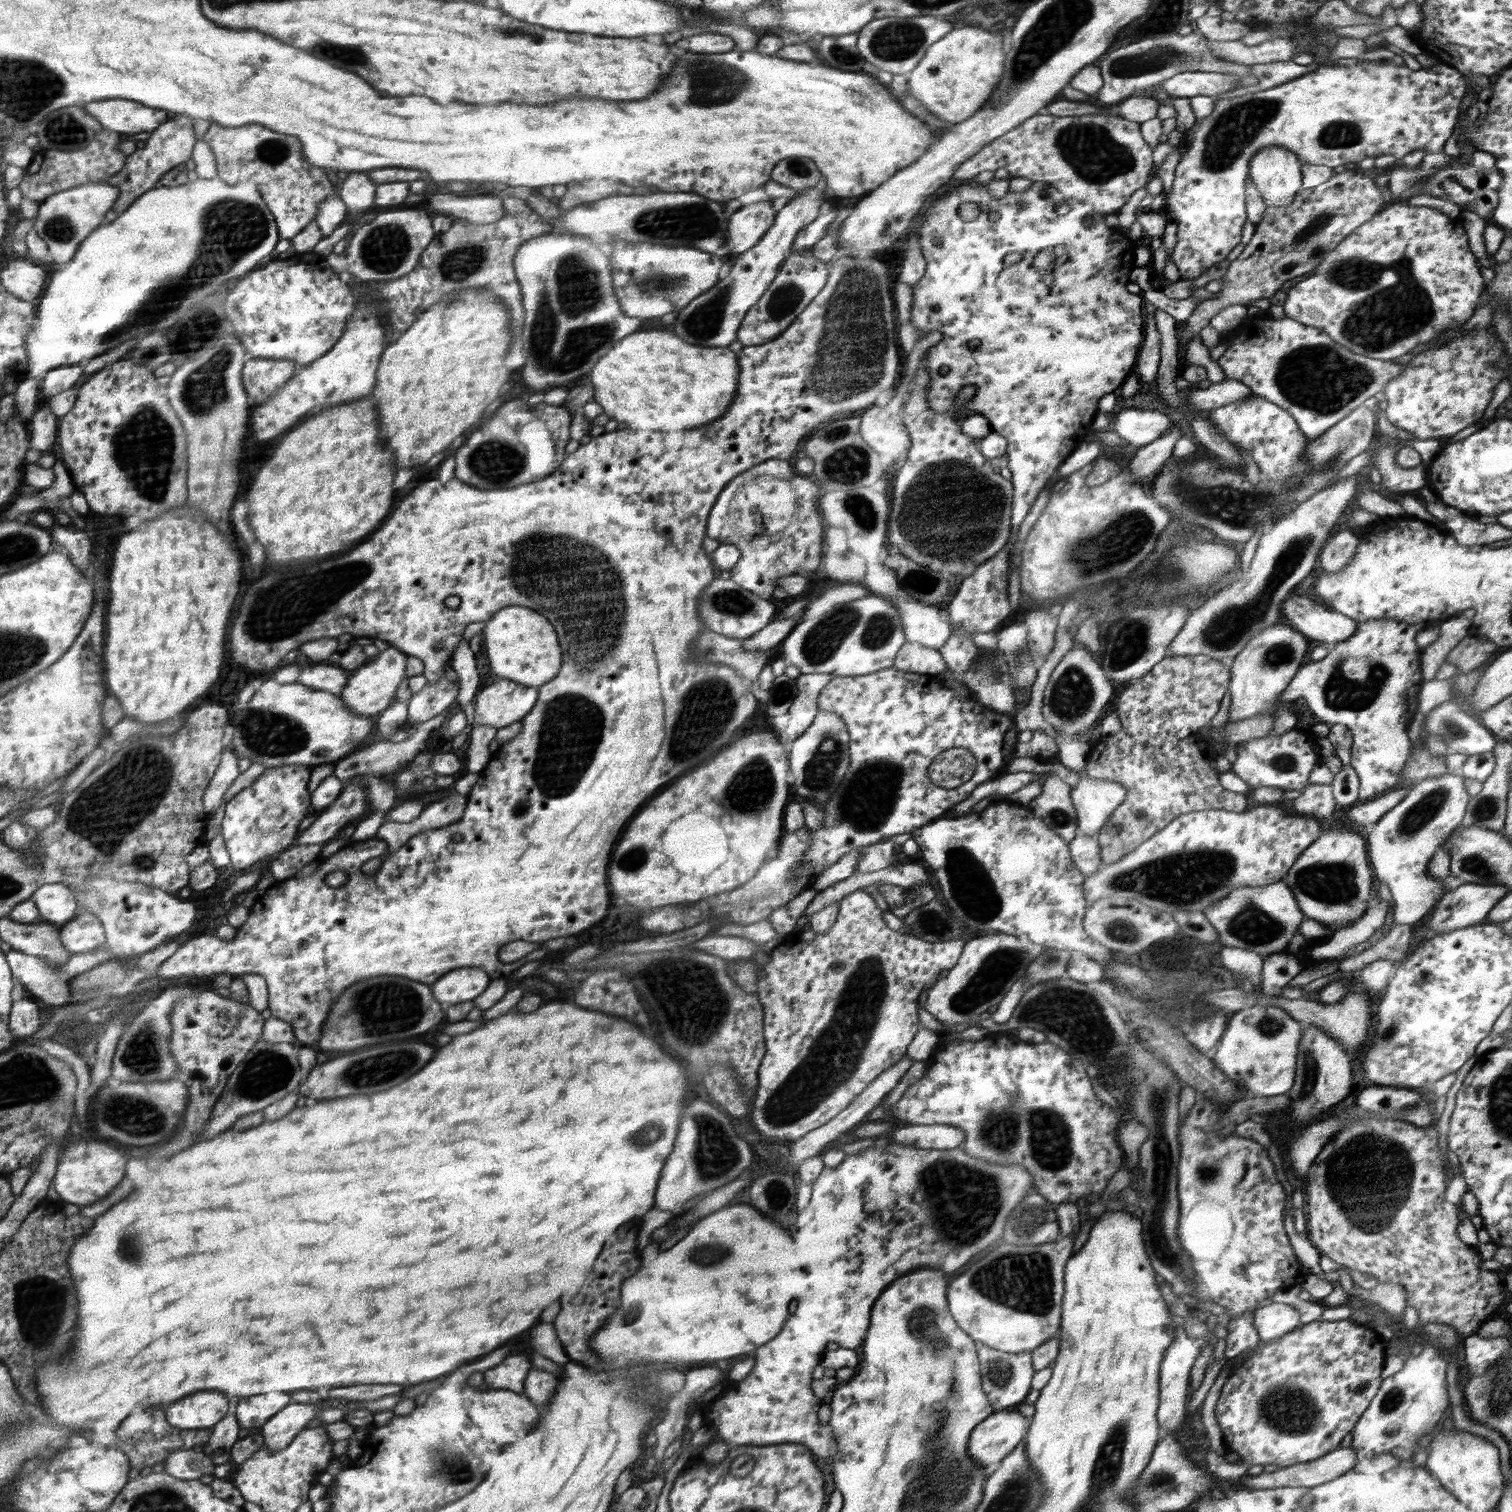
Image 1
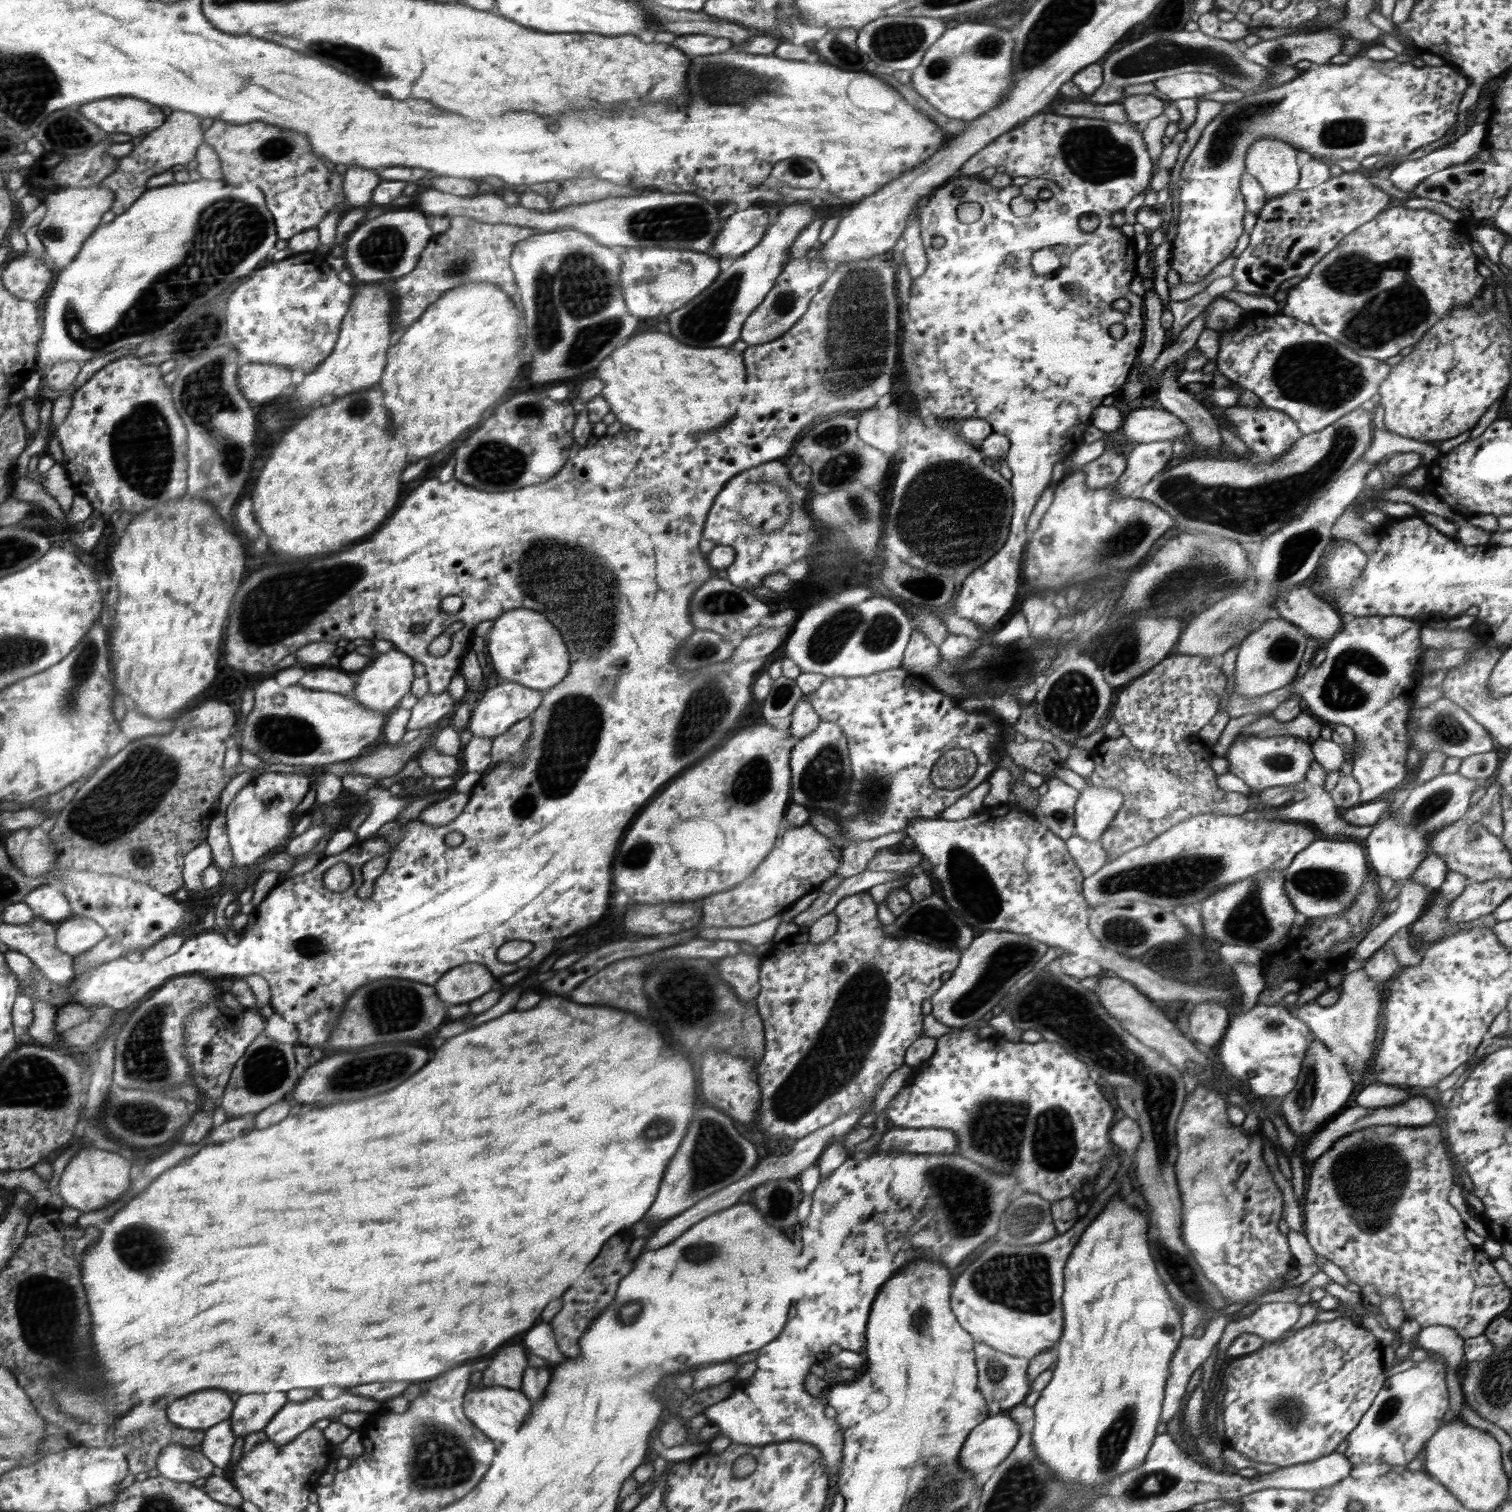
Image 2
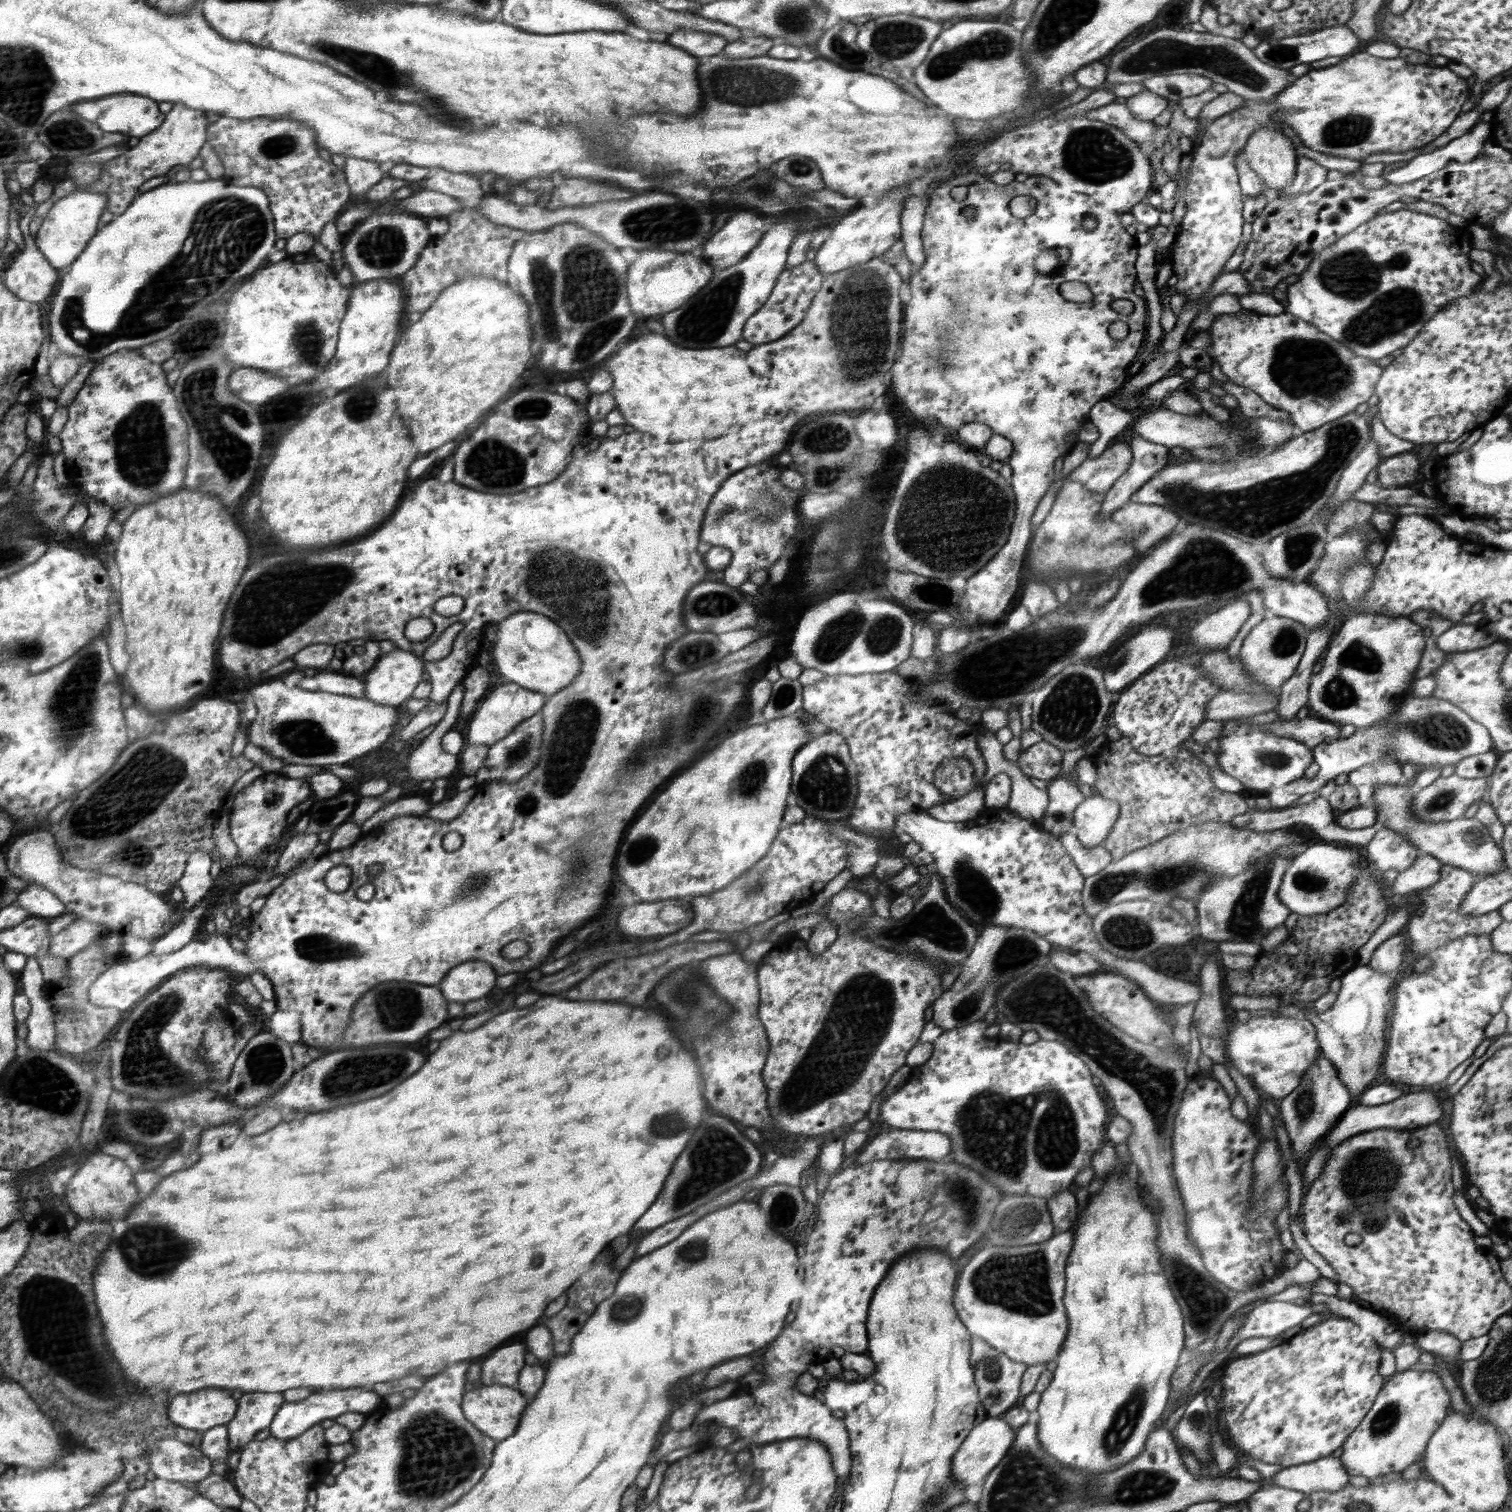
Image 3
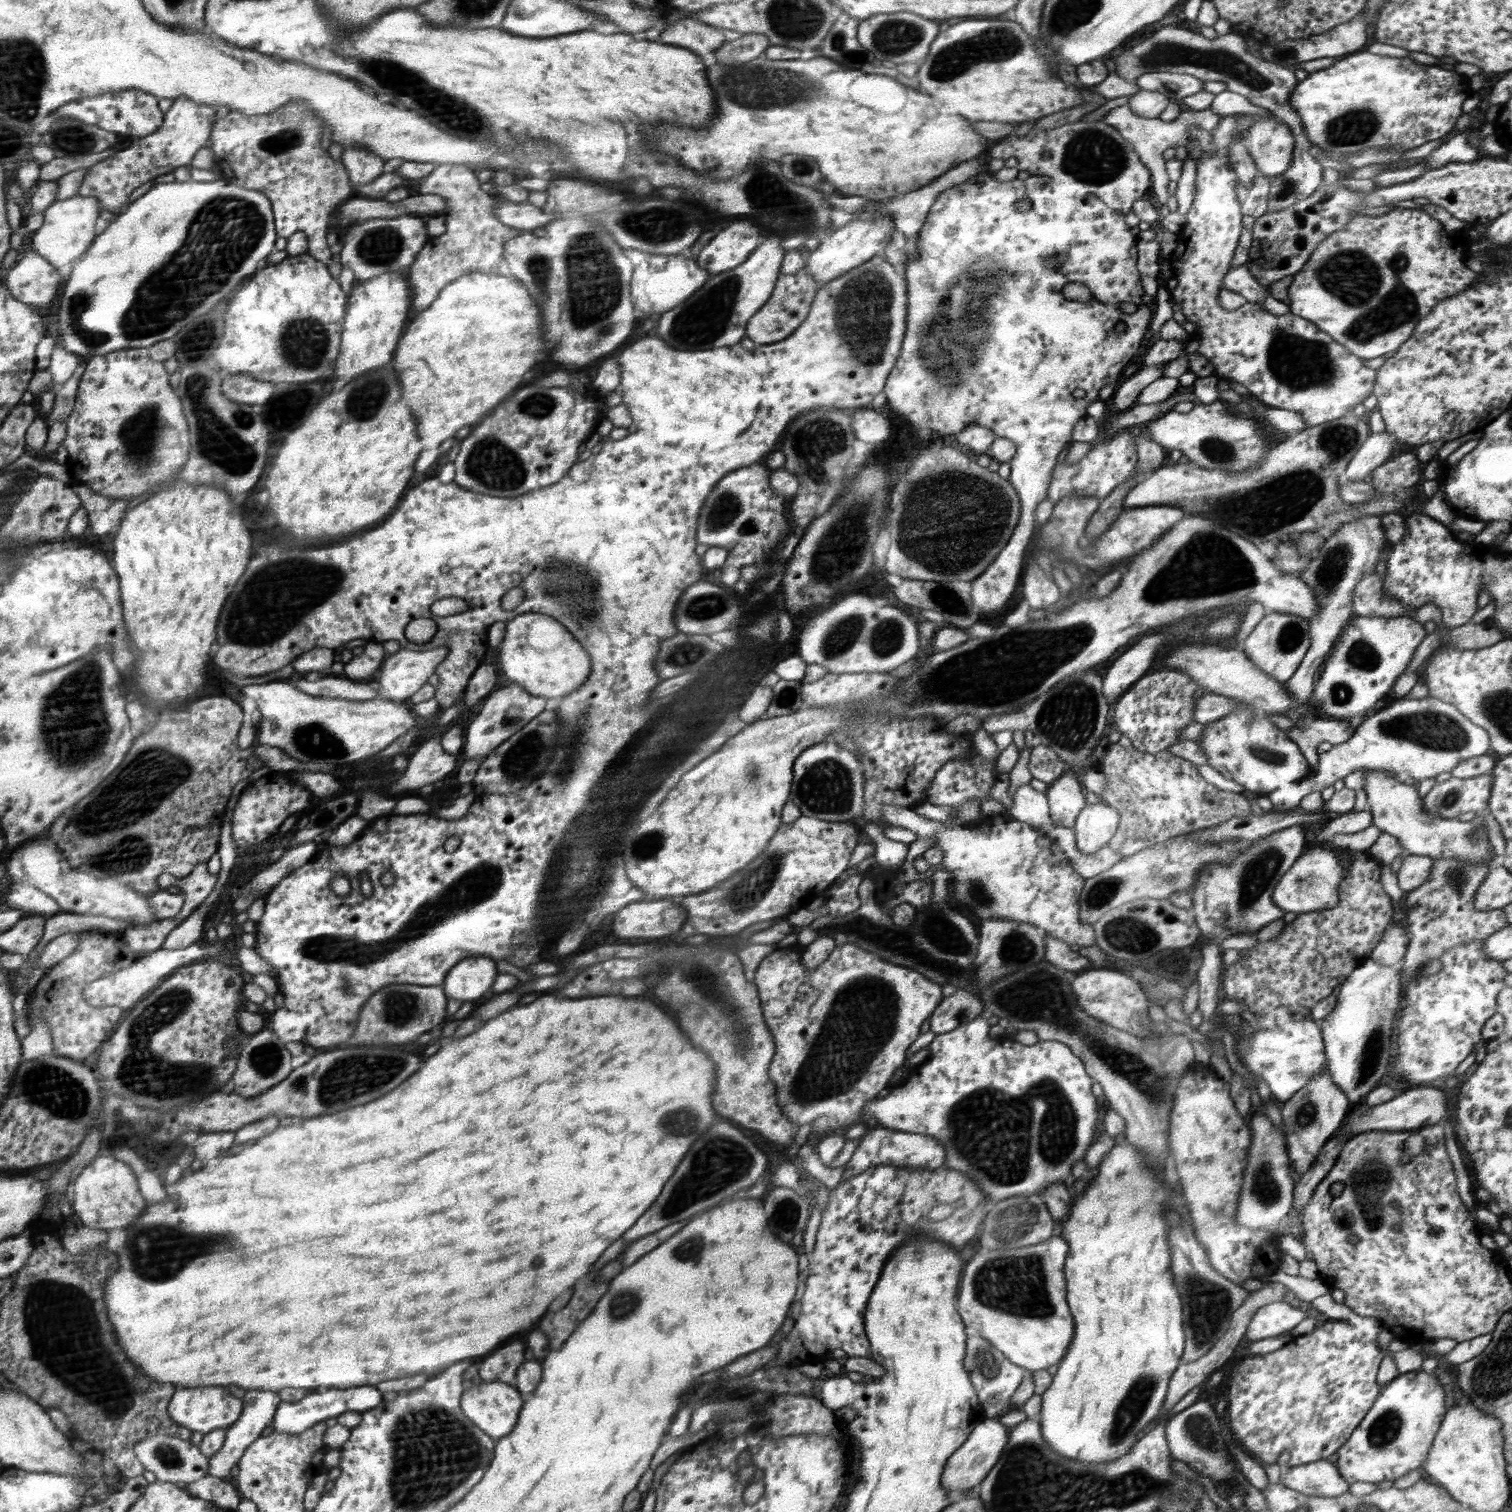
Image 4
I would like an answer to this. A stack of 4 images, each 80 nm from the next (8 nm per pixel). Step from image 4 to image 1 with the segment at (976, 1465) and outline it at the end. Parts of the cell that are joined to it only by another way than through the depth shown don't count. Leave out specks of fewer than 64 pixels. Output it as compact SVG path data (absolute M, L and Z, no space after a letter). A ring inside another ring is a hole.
M1017 1407L994 1411L973 1430L969 1438L969 1457L984 1468L1004 1460L1019 1449L1029 1422Z

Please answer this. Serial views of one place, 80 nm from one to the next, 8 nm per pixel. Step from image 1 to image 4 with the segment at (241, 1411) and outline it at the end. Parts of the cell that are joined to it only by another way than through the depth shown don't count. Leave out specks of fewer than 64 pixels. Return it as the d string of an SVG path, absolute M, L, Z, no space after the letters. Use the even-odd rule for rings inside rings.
M248 1390L248 1394L241 1399L245 1405L244 1412L232 1426L225 1429L222 1448L214 1456L211 1456L213 1461L208 1466L208 1474L214 1478L224 1479L230 1475L230 1470L237 1465L246 1448L261 1436L262 1430L266 1426L273 1422L274 1413L281 1403L278 1394L270 1392L270 1390Z

